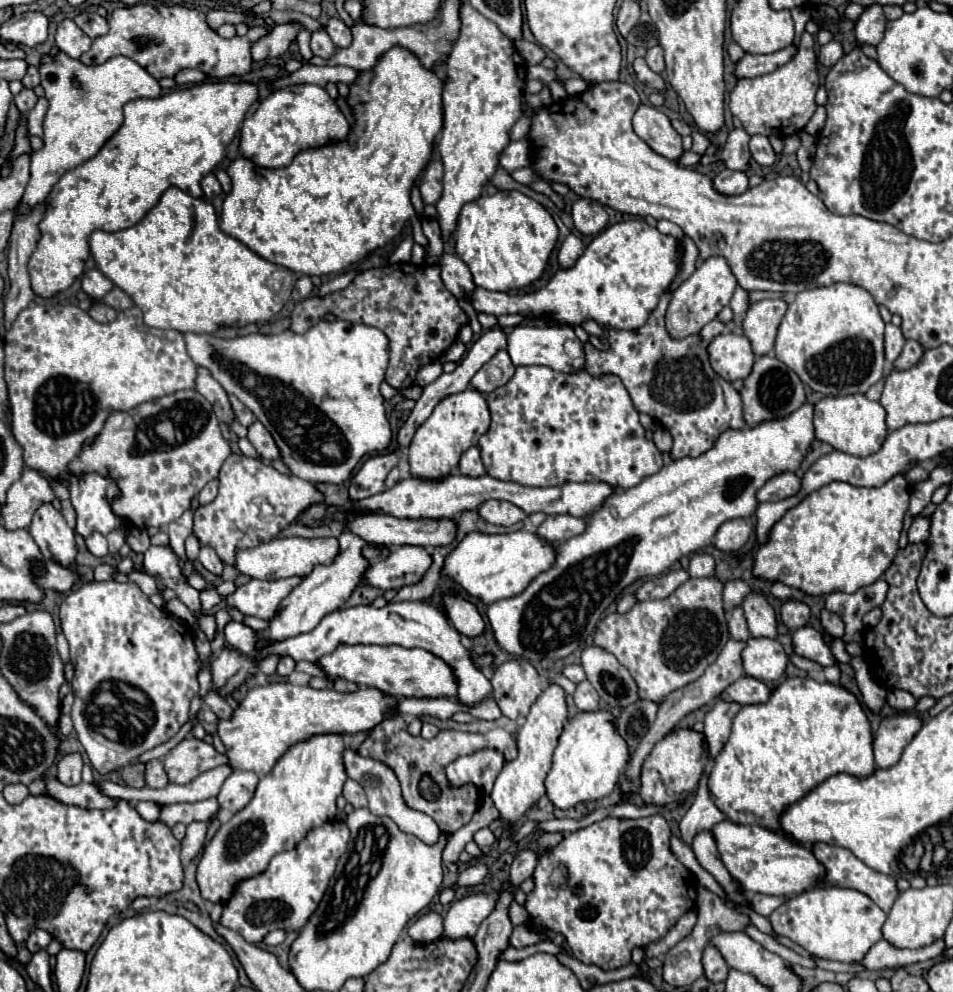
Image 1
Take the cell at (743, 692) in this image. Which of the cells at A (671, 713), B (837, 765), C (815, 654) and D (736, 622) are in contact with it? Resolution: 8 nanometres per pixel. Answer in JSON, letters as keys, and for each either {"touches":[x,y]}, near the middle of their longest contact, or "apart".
{"A":{"touches":[730,683]},"B":{"touches":[759,703]},"C":"apart","D":"apart"}

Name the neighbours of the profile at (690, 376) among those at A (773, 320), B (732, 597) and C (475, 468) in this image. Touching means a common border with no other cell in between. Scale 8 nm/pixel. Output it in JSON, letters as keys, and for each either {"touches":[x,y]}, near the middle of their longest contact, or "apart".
{"A":"apart","B":"apart","C":"apart"}

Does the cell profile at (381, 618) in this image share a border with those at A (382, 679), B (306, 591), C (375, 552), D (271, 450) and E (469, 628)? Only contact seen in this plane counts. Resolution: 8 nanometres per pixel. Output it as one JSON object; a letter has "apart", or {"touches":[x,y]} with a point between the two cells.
{"A":{"touches":[403,647]},"B":{"touches":[294,635]},"C":"apart","D":"apart","E":{"touches":[451,623]}}

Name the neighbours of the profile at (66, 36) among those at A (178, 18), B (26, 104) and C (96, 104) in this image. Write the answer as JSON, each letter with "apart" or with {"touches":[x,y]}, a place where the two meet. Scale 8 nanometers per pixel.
{"A":{"touches":[88,49]},"B":"apart","C":{"touches":[68,55]}}

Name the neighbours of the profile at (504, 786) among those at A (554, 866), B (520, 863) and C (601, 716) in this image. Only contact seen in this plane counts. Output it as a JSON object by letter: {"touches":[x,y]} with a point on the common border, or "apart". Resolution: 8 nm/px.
{"A":"apart","B":"apart","C":{"touches":[552,756]}}

